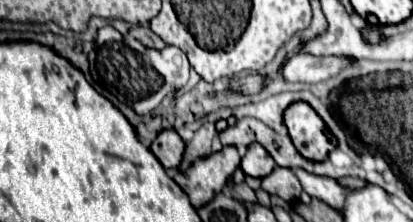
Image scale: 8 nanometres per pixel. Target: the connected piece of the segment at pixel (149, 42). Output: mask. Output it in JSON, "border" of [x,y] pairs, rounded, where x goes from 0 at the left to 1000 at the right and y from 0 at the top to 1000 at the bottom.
{"border":[[[344,113],[320,122],[320,131],[315,131],[315,158],[320,158],[324,176],[334,176],[349,212],[363,212],[363,221],[397,221],[397,212],[402,212],[402,194],[397,194],[378,149],[368,149],[363,122],[344,122]]]}

